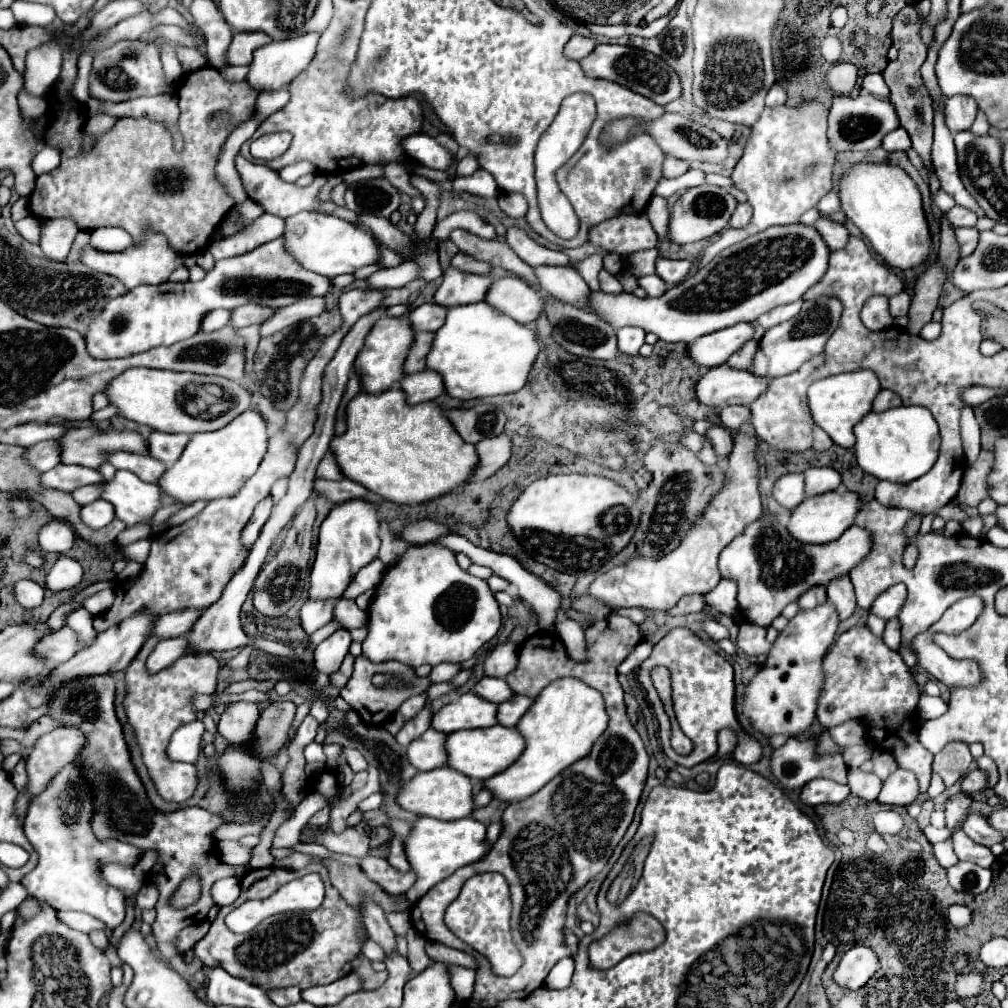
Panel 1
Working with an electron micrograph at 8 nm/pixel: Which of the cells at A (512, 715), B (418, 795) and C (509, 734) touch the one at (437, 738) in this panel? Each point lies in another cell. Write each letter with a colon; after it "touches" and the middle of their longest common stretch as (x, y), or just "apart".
A: apart
B: touches (432, 769)
C: touches (446, 750)

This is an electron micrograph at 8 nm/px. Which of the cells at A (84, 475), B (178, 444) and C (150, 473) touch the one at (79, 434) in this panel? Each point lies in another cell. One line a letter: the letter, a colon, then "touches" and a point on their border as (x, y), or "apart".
A: touches (80, 465)
B: touches (148, 448)
C: touches (129, 452)

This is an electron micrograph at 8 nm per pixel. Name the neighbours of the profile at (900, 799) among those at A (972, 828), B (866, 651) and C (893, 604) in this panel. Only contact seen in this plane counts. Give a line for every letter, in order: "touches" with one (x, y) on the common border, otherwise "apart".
A: apart
B: touches (915, 776)
C: apart

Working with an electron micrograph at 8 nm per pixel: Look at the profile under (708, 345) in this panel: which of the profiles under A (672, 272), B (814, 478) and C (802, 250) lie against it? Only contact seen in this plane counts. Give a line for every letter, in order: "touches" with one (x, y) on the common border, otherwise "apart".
A: apart
B: apart
C: touches (719, 329)

